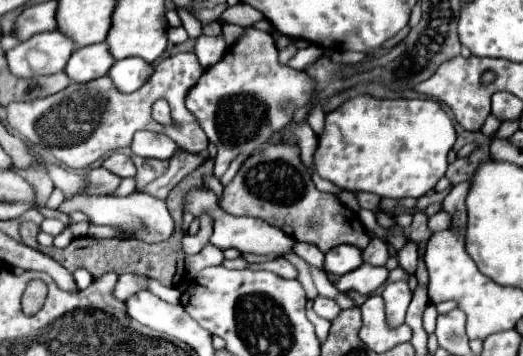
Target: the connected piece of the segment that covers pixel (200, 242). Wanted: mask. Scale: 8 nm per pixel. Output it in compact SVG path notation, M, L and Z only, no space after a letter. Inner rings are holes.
M201 216L201 230L197 236L185 236L183 238L183 252L189 254L197 254L205 244L209 244L209 232L211 230L211 220L209 216Z

